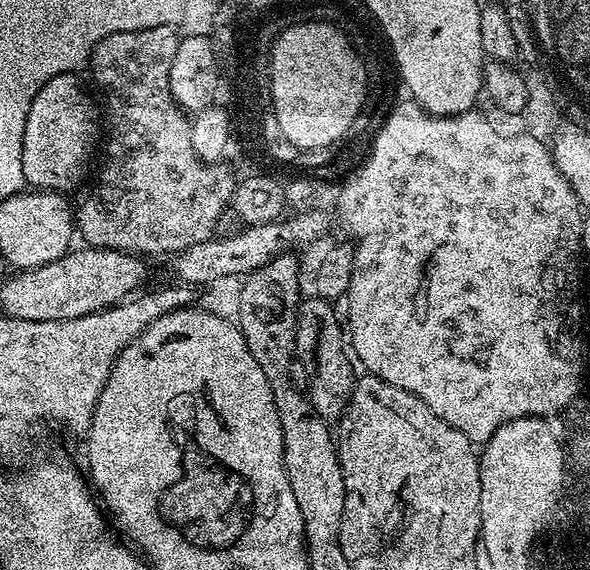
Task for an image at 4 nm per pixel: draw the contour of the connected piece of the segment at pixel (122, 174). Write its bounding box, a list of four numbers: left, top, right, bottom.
[73,26,236,257]

